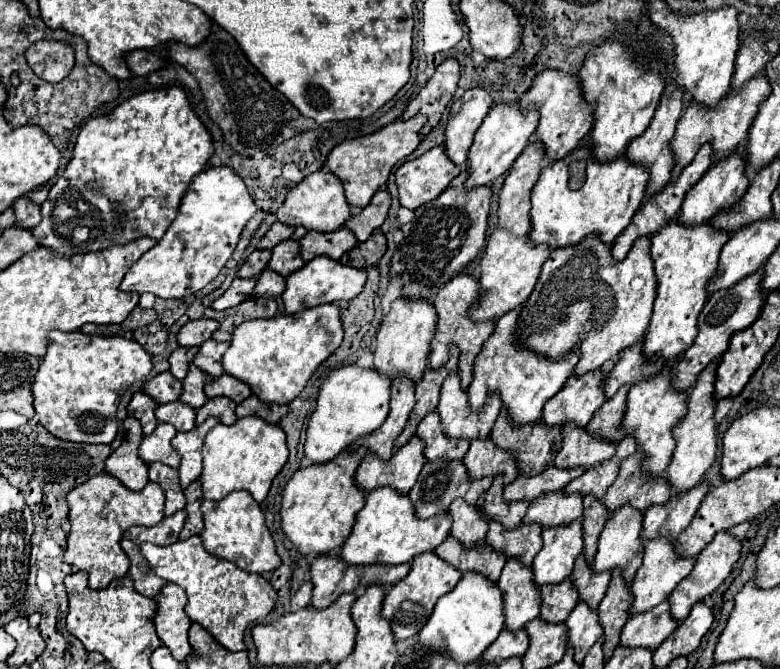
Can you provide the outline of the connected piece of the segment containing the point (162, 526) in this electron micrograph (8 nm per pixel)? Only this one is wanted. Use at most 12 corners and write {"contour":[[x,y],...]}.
{"contour":[[186,510],[152,528],[134,526],[124,532],[136,544],[170,546],[186,520]]}

